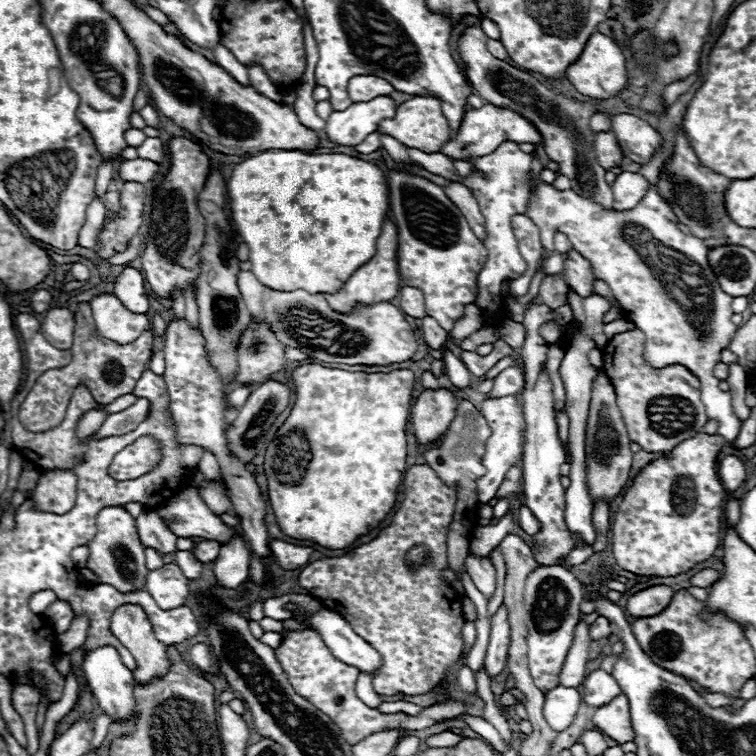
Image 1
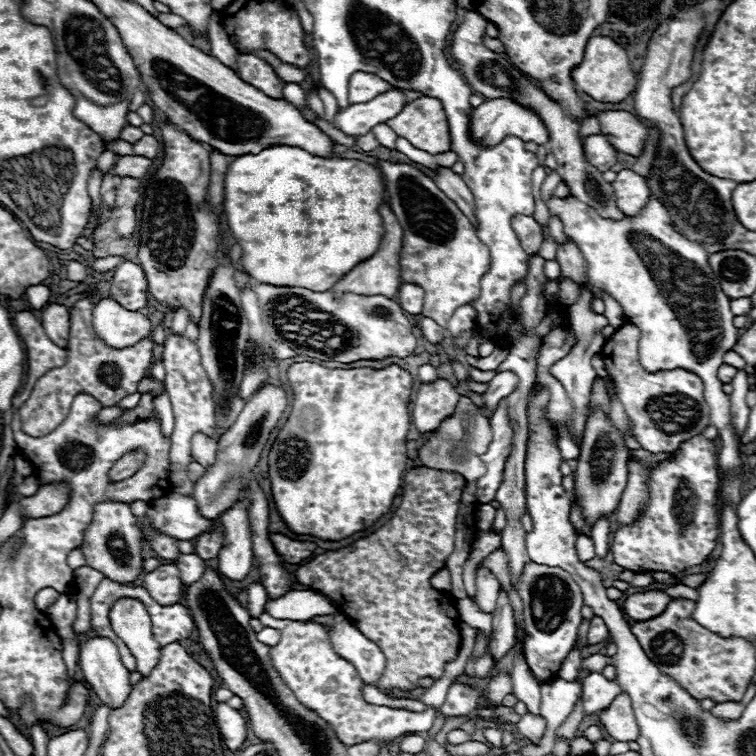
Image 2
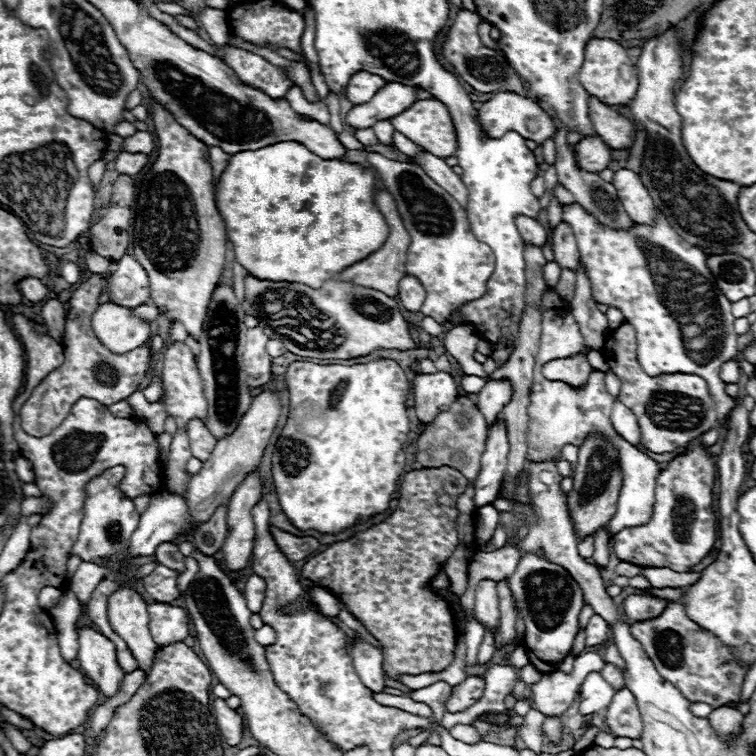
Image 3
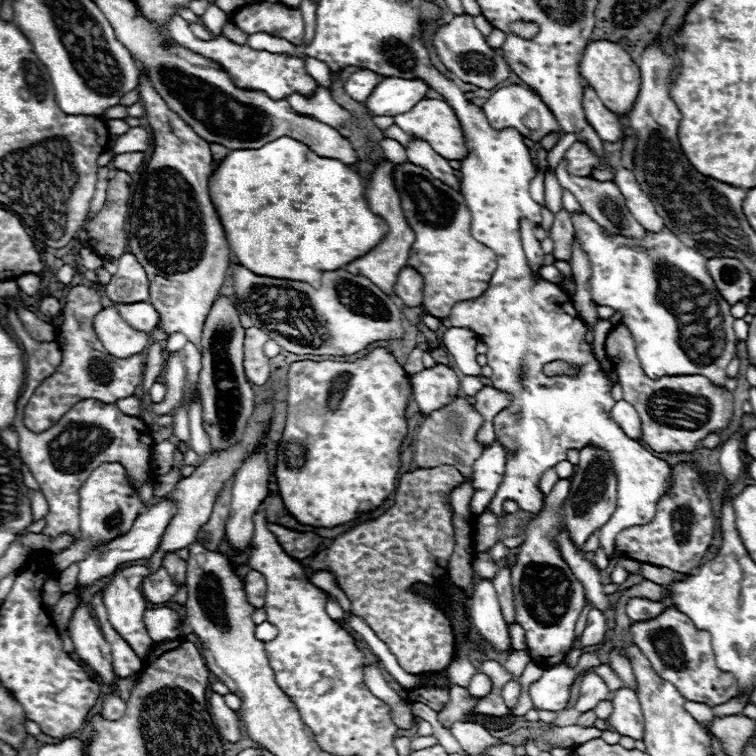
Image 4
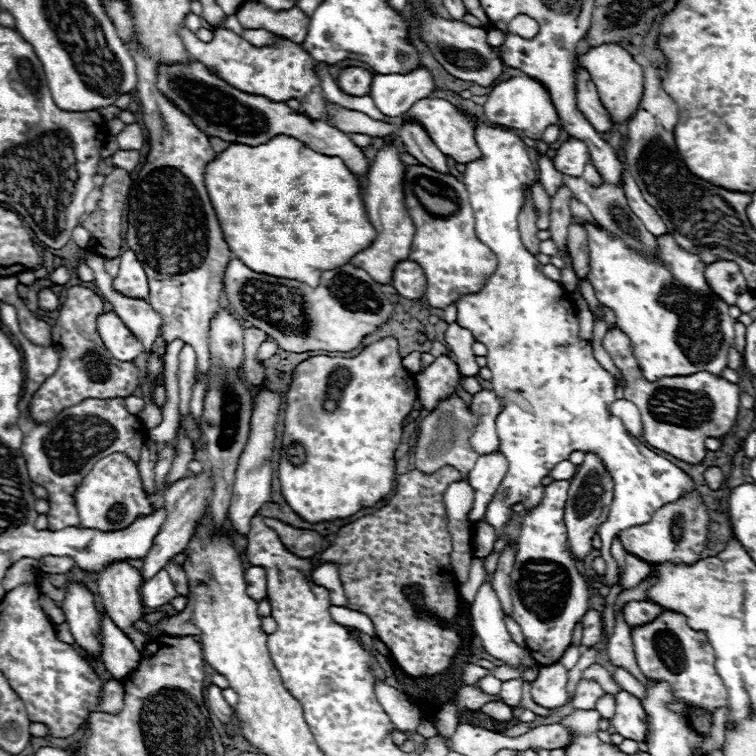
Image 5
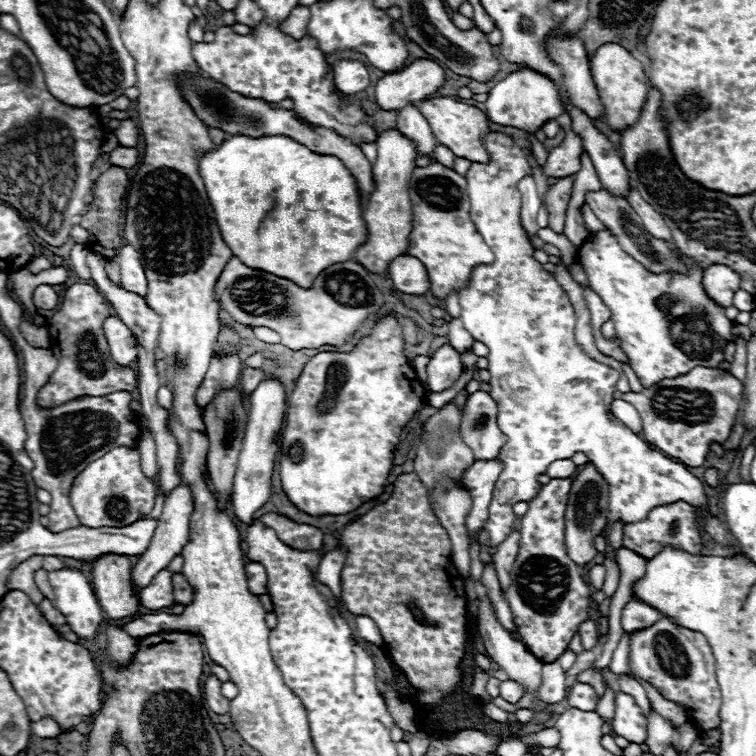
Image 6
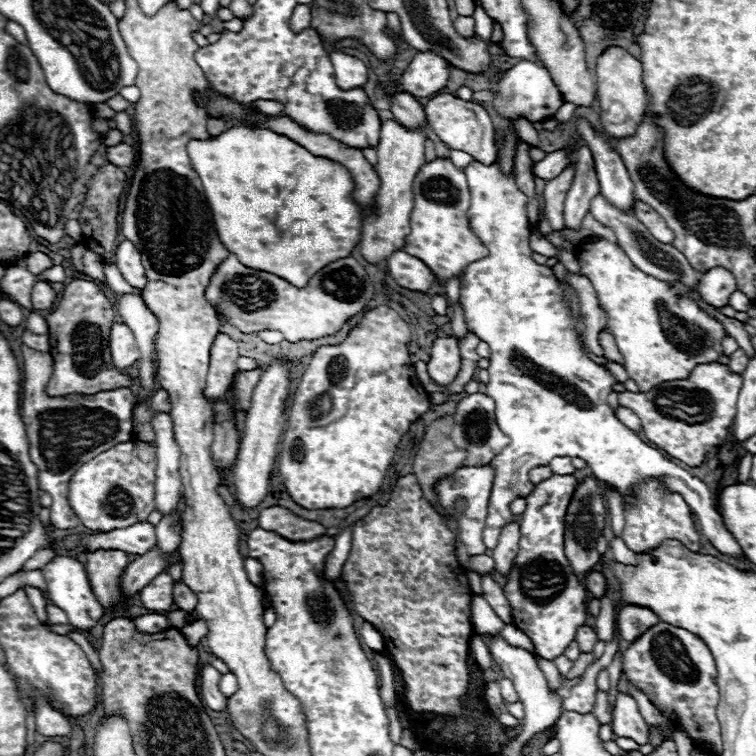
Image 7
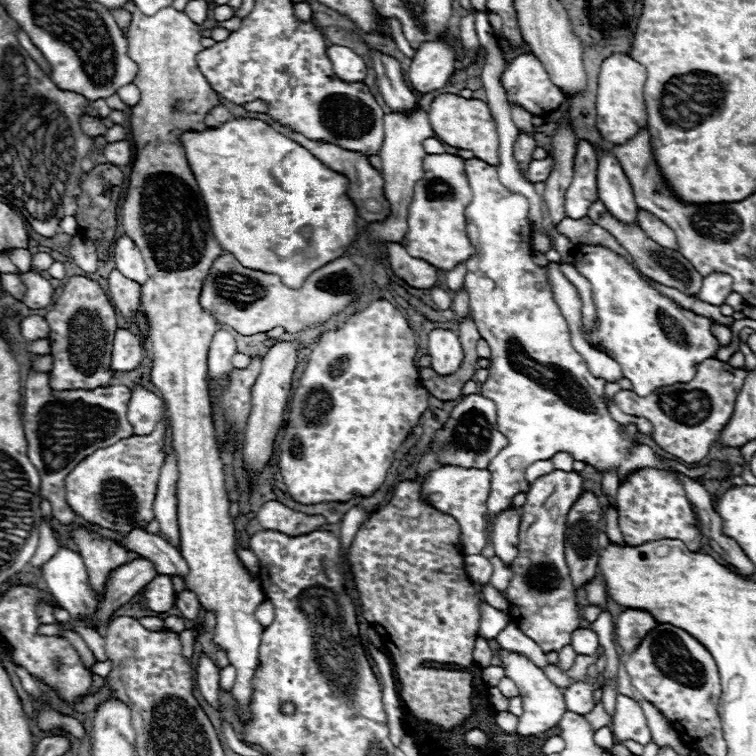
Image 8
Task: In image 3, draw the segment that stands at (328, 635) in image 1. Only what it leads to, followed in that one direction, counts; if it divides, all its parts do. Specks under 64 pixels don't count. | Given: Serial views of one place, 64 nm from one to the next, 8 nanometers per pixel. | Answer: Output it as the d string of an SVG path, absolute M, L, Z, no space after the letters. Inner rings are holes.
M354 640L350 642L352 648L352 660L356 664L356 672L360 674L362 682L366 688L372 692L384 692L384 670L382 670L382 652L376 650L374 646L366 644L364 640Z

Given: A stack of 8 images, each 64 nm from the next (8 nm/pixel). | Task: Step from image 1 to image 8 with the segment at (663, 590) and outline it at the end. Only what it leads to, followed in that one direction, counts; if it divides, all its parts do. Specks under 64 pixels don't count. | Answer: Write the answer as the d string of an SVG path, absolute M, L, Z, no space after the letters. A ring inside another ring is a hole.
M624 610L616 622L616 644L624 654L632 654L644 636L656 626L656 620L644 610Z

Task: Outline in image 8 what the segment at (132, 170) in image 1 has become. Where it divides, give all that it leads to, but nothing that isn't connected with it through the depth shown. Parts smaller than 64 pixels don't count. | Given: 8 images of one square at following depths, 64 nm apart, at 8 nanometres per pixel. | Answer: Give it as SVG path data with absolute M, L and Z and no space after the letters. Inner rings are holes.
M118 140L118 142L108 142L102 150L106 160L116 166L128 166L132 162L132 146L128 140Z

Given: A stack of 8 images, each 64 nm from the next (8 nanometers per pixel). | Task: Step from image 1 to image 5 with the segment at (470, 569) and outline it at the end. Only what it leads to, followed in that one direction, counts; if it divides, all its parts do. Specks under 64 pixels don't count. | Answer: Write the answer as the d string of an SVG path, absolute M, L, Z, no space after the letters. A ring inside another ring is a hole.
M488 582L478 588L476 600L470 604L470 616L472 616L474 632L478 634L482 646L490 656L502 660L508 666L522 666L524 670L536 664L530 652L518 646L508 634L502 620L500 602Z

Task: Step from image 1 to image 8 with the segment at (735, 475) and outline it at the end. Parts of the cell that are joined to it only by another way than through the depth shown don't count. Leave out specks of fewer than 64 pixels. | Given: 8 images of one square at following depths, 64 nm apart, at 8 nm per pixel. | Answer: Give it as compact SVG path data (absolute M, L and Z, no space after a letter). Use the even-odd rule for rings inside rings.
M580 246L578 256L580 260L574 266L592 284L592 300L596 306L594 328L590 332L582 328L582 334L590 346L604 346L610 352L638 396L648 396L656 388L676 382L690 382L696 366L706 358L714 358L720 342L710 334L708 318L680 308L662 296L610 248Z

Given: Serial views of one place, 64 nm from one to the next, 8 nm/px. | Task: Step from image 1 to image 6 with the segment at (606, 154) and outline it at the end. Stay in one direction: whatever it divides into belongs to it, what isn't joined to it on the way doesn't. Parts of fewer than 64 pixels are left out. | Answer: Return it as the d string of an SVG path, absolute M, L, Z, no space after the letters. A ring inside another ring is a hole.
M570 120L566 124L562 124L566 128L566 138L564 142L554 148L548 158L546 164L542 166L542 174L544 176L568 176L568 174L576 174L580 170L580 154L582 154L582 140L570 130Z

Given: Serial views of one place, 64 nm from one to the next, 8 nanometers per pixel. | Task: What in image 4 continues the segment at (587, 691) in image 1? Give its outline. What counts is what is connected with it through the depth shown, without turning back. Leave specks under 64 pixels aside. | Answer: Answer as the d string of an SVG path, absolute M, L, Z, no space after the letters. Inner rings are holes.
M590 672L580 680L580 694L576 700L576 710L588 712L588 710L596 708L596 704L600 700L608 700L608 698L610 698L610 690L602 682L602 678Z

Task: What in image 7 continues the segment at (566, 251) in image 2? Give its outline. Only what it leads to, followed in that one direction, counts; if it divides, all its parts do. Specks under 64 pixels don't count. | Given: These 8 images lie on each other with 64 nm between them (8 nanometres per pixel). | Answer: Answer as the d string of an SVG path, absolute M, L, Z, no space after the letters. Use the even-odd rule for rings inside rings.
M572 164L566 166L556 178L546 182L544 188L544 216L548 218L552 230L562 230L564 228L564 200L566 200L566 192L572 184L574 178L574 168Z

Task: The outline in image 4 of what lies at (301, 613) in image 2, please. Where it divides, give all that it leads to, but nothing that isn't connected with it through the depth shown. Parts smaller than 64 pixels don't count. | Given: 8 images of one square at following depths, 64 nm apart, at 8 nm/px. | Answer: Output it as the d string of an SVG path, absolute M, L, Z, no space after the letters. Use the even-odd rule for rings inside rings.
M328 598L328 604L326 604L326 610L328 610L328 616L336 622L342 622L346 618L346 612L340 608L338 602L334 602L332 598Z

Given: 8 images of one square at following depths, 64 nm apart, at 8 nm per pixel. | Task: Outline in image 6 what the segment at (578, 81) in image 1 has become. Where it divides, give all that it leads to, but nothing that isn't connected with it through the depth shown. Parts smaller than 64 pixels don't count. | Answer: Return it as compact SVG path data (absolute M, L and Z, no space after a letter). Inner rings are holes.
M604 44L590 58L590 70L598 88L600 102L604 106L606 124L616 132L624 132L626 128L636 124L640 118L642 106L648 100L648 90L650 90L646 84L646 74L642 64L620 44Z

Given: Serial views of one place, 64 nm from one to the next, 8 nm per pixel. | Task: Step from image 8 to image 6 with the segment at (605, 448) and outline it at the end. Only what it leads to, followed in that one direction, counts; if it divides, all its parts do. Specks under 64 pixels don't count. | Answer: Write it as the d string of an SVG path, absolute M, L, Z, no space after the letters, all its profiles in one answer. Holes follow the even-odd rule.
M490 132L484 138L484 144L490 154L488 164L472 164L466 172L468 182L468 196L470 196L470 220L474 222L478 234L484 238L484 242L494 252L492 264L480 264L472 270L470 282L466 288L462 288L460 294L460 320L464 322L464 328L478 340L484 342L490 348L488 354L488 370L490 370L490 390L488 394L498 404L498 428L508 436L508 442L500 450L498 460L504 464L494 492L492 492L492 504L488 512L488 520L484 522L484 530L488 532L490 546L496 546L504 540L504 536L512 530L512 524L516 520L516 514L512 512L512 506L520 500L532 500L536 492L540 490L540 484L536 482L538 474L544 474L546 468L554 460L572 458L576 452L582 452L588 456L588 460L596 466L596 470L604 476L610 490L610 508L608 508L608 530L614 520L636 522L644 520L644 516L660 504L684 500L692 506L696 506L702 512L704 530L712 536L716 544L728 546L728 530L722 526L722 522L716 516L708 514L708 500L704 494L704 484L692 476L684 464L676 464L670 458L666 458L662 452L652 450L642 438L638 438L628 426L624 426L616 416L610 412L612 394L616 392L616 382L620 378L618 370L598 364L596 360L588 358L584 350L574 340L574 326L576 326L576 314L568 300L568 294L562 290L562 286L554 280L552 274L548 274L540 262L534 260L534 248L530 246L526 232L520 224L520 206L522 196L516 188L518 180L524 178L530 172L528 160L518 148L510 136L500 132Z

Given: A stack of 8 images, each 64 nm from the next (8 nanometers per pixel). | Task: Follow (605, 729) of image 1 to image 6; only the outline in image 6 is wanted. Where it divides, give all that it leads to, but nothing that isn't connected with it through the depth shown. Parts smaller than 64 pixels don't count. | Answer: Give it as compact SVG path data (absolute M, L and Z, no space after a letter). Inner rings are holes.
M624 692L616 694L616 714L610 724L614 734L630 742L636 742L636 744L646 742L646 716L642 714L634 698Z

